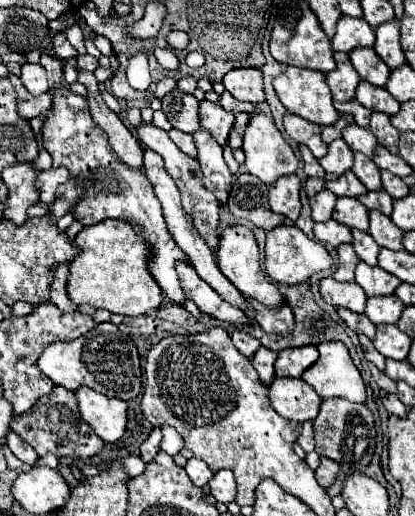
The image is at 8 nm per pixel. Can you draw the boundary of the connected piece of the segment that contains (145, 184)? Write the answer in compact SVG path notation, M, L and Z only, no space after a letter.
M68 88L52 90L52 108L44 114L42 124L42 142L44 148L50 152L54 166L66 166L72 176L88 176L90 170L98 168L98 188L86 188L84 198L72 210L74 218L84 222L86 226L98 224L100 220L106 218L120 218L138 226L138 230L142 230L142 234L154 246L154 256L150 262L152 276L156 278L168 300L182 304L186 296L180 286L176 262L178 260L186 262L188 258L186 254L182 254L182 250L178 250L176 242L170 238L170 232L166 230L162 208L154 194L154 186L150 184L150 180L142 170L128 166L112 152L108 136L92 122L88 102L84 96L78 96Z

